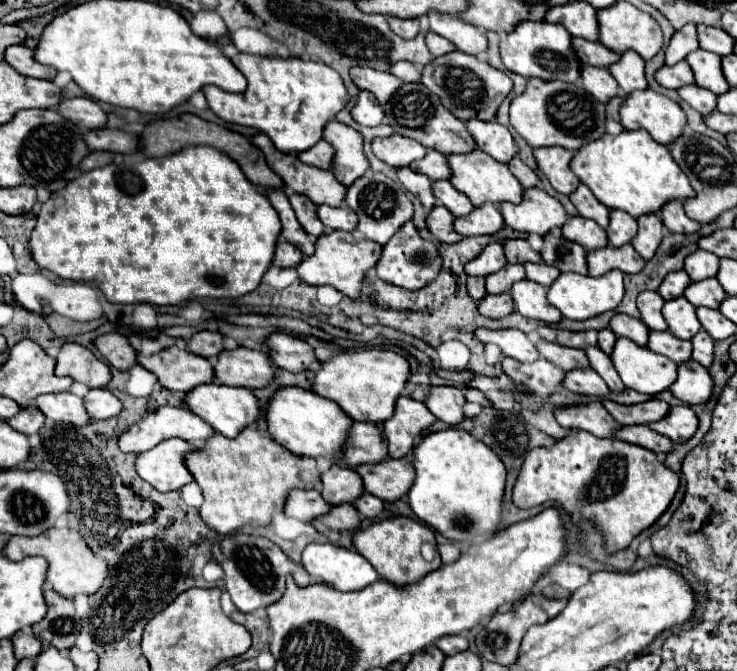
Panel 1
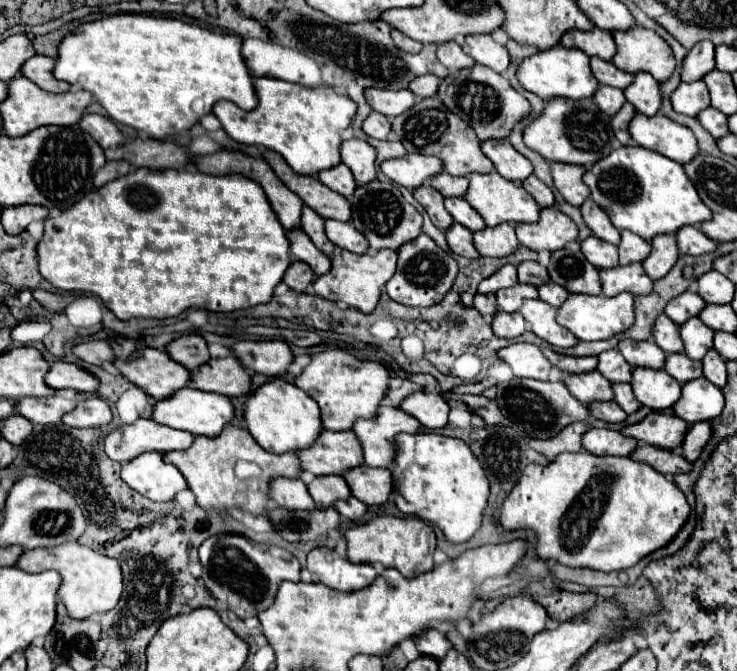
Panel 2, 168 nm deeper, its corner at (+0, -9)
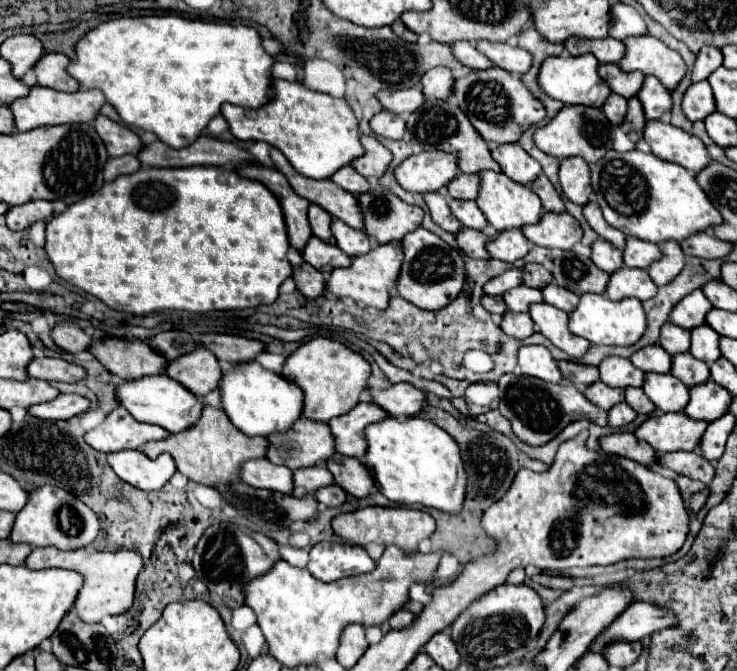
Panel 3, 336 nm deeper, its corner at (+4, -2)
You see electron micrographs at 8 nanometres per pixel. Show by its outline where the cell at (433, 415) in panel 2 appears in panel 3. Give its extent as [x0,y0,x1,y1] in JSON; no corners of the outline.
[370,382,426,418]

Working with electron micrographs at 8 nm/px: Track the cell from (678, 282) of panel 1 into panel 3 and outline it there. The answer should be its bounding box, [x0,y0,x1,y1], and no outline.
[670,290,712,330]

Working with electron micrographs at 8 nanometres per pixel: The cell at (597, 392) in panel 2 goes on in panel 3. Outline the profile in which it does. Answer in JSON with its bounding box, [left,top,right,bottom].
[584,380,624,410]

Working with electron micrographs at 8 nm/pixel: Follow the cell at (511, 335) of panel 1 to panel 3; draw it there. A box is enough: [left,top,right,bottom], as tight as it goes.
[518,346,562,382]

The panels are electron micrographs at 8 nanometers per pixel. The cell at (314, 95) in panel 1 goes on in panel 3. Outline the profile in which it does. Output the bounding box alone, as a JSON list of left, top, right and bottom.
[222,80,364,178]

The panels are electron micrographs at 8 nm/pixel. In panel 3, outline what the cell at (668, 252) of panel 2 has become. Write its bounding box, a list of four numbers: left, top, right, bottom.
[648,242,686,286]

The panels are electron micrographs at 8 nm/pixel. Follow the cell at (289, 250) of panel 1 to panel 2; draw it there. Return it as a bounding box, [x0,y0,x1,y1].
[284,261,314,293]

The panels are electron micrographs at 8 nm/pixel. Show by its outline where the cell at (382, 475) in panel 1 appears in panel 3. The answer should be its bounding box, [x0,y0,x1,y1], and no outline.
[326,454,374,498]

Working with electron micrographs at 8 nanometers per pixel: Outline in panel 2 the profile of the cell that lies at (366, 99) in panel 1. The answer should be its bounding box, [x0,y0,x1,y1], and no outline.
[364,113,392,139]

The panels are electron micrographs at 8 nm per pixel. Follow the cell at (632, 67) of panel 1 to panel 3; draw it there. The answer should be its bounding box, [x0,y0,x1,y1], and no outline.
[636,76,672,120]

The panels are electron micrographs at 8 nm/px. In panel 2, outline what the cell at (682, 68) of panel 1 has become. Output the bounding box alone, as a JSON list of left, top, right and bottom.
[672,81,710,117]

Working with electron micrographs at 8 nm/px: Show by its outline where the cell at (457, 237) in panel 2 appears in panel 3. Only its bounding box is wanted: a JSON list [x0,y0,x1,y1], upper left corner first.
[456,228,490,258]

